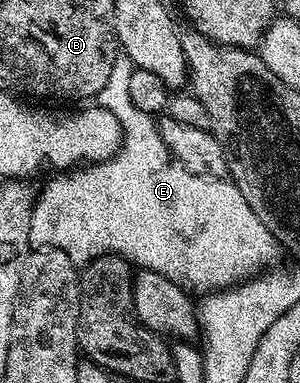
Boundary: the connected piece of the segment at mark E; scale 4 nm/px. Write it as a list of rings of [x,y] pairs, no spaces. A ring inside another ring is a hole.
[[[122,52],[116,53],[113,72],[109,72],[109,81],[105,83],[105,88],[101,88],[101,92],[97,96],[98,105],[103,106],[104,109],[111,112],[121,124],[121,128],[123,129],[123,143],[119,145],[119,150],[112,158],[108,158],[106,162],[97,162],[88,165],[86,168],[75,168],[70,173],[65,172],[60,176],[51,176],[55,178],[49,179],[47,187],[44,190],[40,189],[38,191],[35,199],[35,207],[31,210],[29,240],[32,247],[48,246],[49,248],[65,252],[65,256],[69,256],[69,260],[76,268],[88,266],[94,258],[102,258],[104,254],[117,254],[121,258],[126,258],[128,262],[134,264],[136,267],[144,270],[152,270],[153,272],[161,272],[161,276],[173,280],[188,292],[196,292],[195,290],[218,292],[232,286],[240,285],[256,277],[260,272],[266,271],[274,263],[271,261],[278,254],[281,254],[279,243],[275,241],[275,237],[269,232],[269,228],[265,228],[265,224],[259,219],[257,212],[253,212],[253,208],[249,208],[249,204],[245,204],[245,196],[241,196],[241,192],[235,187],[234,182],[227,178],[202,178],[193,172],[189,172],[180,162],[172,159],[165,140],[161,140],[156,119],[152,115],[136,109],[135,105],[131,102],[131,97],[127,95],[129,92],[129,80],[136,68],[129,60],[127,54]]]

